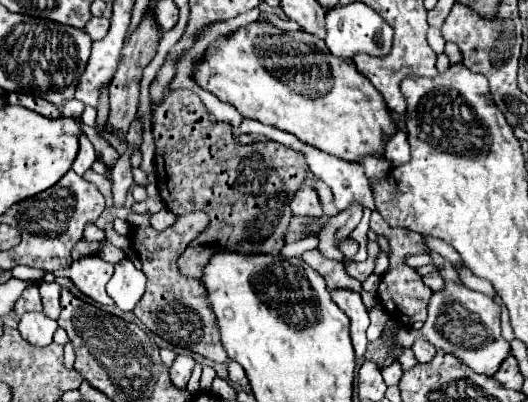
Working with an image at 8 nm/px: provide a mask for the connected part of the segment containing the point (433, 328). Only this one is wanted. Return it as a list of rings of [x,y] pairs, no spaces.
[[[444,282],[444,290],[432,292],[428,302],[428,322],[424,322],[422,330],[400,329],[387,352],[382,369],[394,361],[393,351],[396,347],[411,348],[418,336],[426,336],[426,340],[430,340],[430,344],[434,344],[438,350],[458,356],[474,372],[484,376],[494,376],[502,360],[510,354],[510,342],[506,342],[500,332],[500,306],[490,296],[456,282]]]

